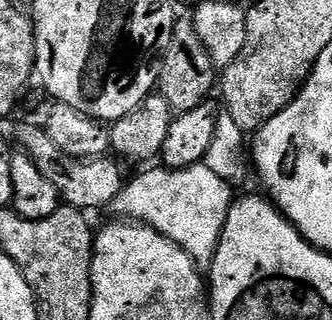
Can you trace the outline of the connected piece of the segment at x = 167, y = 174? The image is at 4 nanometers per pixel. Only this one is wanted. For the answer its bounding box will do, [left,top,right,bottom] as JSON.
[109,163,233,270]

